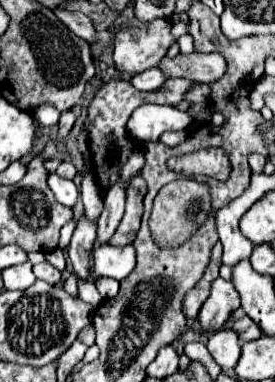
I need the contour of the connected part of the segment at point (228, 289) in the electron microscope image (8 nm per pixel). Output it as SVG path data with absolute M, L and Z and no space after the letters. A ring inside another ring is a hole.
M217 277L211 287L209 299L203 303L199 311L199 323L205 331L219 331L229 315L239 307L239 293L235 291L233 283Z

